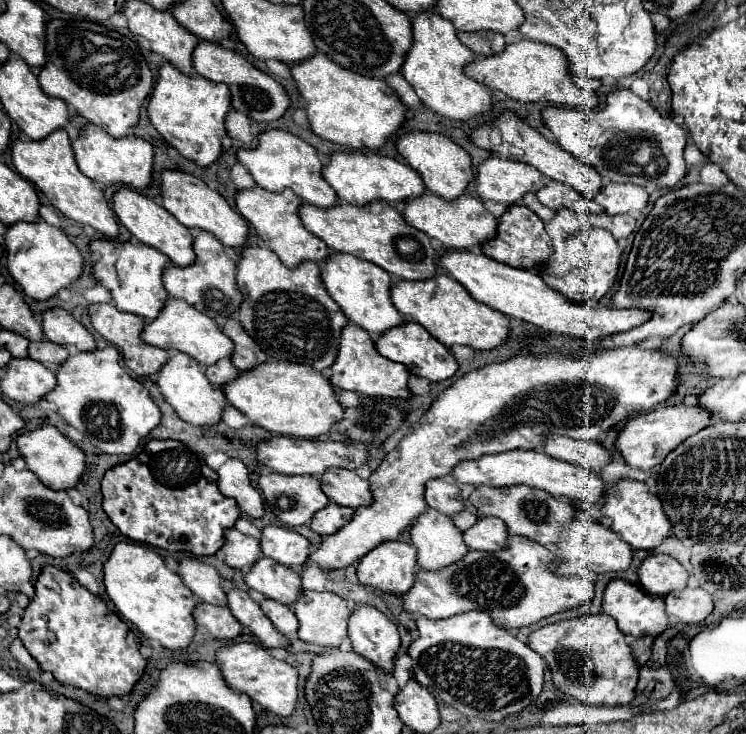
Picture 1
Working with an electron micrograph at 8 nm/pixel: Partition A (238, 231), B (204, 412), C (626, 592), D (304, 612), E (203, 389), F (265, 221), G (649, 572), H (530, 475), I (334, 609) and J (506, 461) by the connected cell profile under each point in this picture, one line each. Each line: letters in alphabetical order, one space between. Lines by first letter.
A
B E
C
D I
F
G
H J

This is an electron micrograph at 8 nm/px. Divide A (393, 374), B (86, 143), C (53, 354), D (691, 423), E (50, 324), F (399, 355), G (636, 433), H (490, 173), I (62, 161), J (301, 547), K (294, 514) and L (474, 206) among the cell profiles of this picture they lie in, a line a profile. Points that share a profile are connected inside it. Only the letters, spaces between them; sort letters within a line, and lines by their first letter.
A
B
C
D G
E
F
H
I
J
K
L

